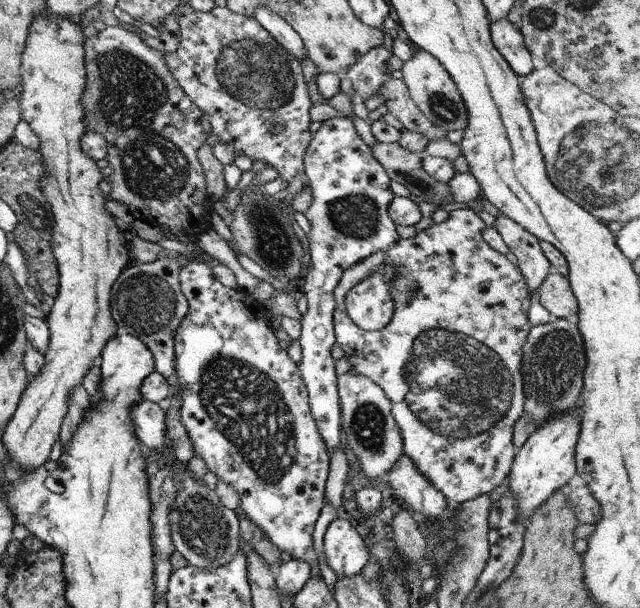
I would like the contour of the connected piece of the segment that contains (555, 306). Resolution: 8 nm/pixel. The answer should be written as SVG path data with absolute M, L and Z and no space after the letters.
M548 275L540 287L539 300L541 305L553 316L564 319L577 316L578 305L571 290L568 277Z

